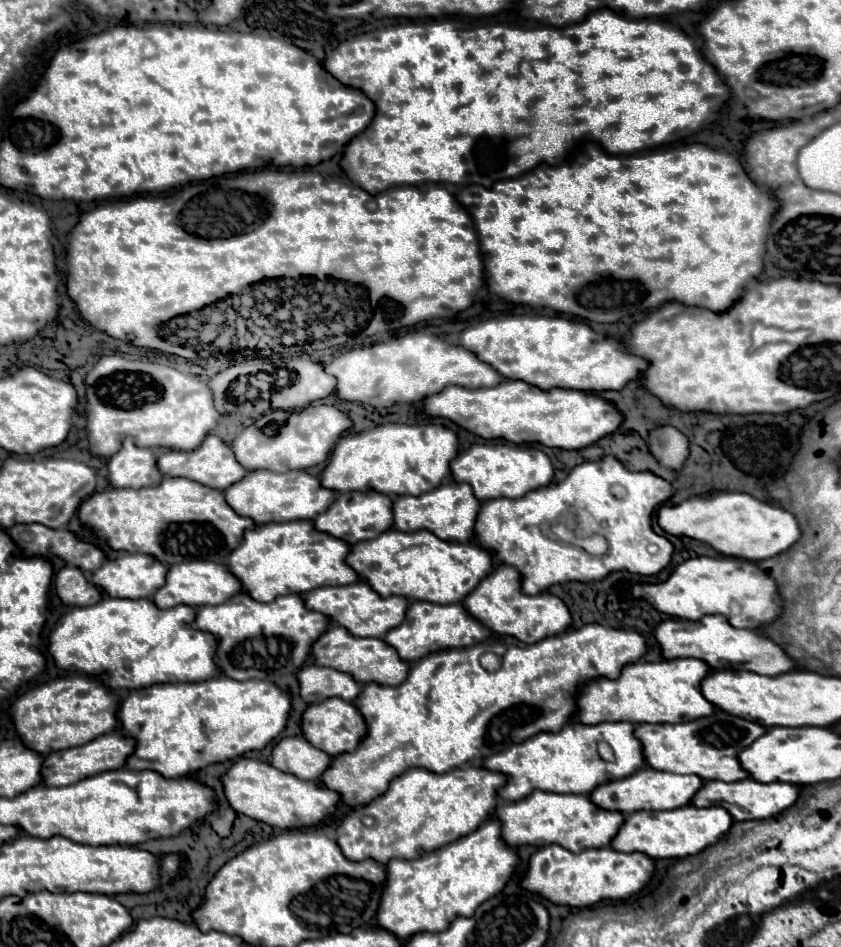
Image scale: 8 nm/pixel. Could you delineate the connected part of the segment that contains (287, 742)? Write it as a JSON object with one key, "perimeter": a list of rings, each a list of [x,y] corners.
{"perimeter":[[[286,737],[272,751],[272,765],[300,779],[320,781],[330,767],[332,757],[312,747],[304,737]]]}

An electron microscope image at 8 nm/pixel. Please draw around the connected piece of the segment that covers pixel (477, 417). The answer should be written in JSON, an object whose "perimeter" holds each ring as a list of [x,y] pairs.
{"perimeter":[[[504,379],[496,387],[484,389],[446,387],[444,391],[424,399],[424,413],[430,417],[450,419],[484,439],[542,443],[546,447],[560,449],[584,449],[598,439],[614,433],[624,421],[618,407],[598,395],[560,387],[544,391],[530,383],[510,379]]]}

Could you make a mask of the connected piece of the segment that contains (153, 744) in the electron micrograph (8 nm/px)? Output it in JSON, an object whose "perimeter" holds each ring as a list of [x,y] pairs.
{"perimeter":[[[220,675],[202,683],[152,685],[140,691],[130,691],[124,697],[124,703],[118,711],[122,733],[136,739],[136,751],[134,755],[128,757],[126,767],[136,771],[152,769],[170,779],[184,777],[204,769],[206,765],[224,763],[234,757],[240,757],[246,751],[264,749],[286,729],[290,713],[292,713],[292,695],[288,691],[282,691],[276,683],[262,679],[234,681]]]}

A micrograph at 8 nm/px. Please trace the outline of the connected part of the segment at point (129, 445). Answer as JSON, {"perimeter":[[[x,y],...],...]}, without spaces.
{"perimeter":[[[132,437],[124,439],[124,447],[110,457],[108,473],[114,487],[156,487],[162,473],[156,467],[156,453],[150,447],[138,447]]]}

